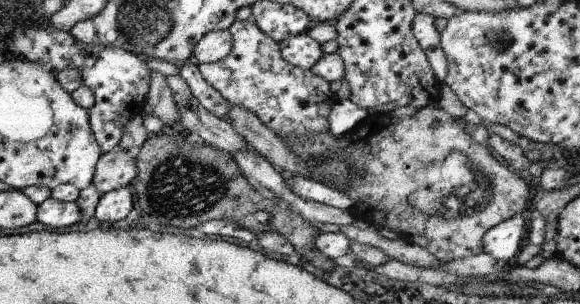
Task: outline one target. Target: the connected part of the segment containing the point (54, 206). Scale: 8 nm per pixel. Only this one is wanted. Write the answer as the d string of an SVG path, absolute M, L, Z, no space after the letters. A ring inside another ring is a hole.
M54 198L44 200L38 205L37 222L48 226L51 230L66 228L78 223L82 218L82 210L78 202L59 202Z

